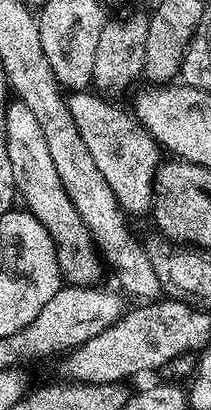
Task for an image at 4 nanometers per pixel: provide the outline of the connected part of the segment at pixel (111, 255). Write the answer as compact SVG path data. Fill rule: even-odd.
M62 143L62 151L54 151L54 147L48 147L50 157L54 163L54 167L59 175L59 179L67 193L72 205L75 209L77 218L86 225L90 231L95 243L98 245L97 250L101 253L105 264L114 271L114 275L119 283L117 286L125 293L140 297L144 301L152 301L159 298L162 293L162 284L157 277L155 270L152 269L152 263L147 248L140 243L134 236L130 235L126 221L125 214L119 207L115 196L113 195L108 183L106 183L102 174L99 173L97 167L86 149L83 147L74 147L74 143Z

